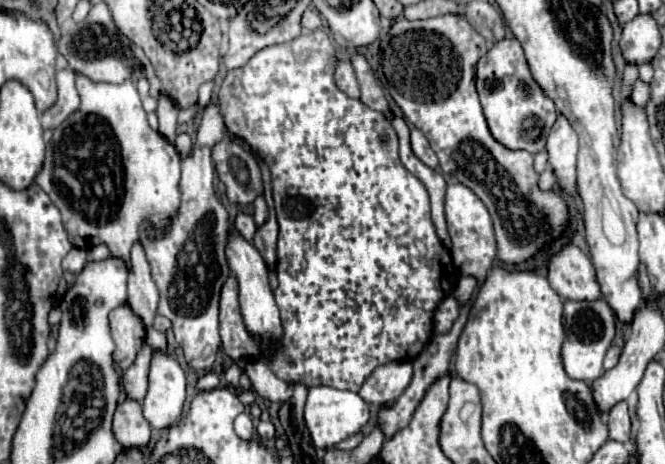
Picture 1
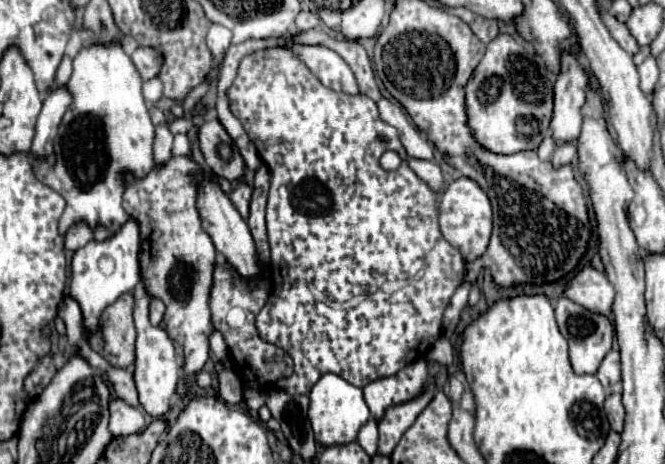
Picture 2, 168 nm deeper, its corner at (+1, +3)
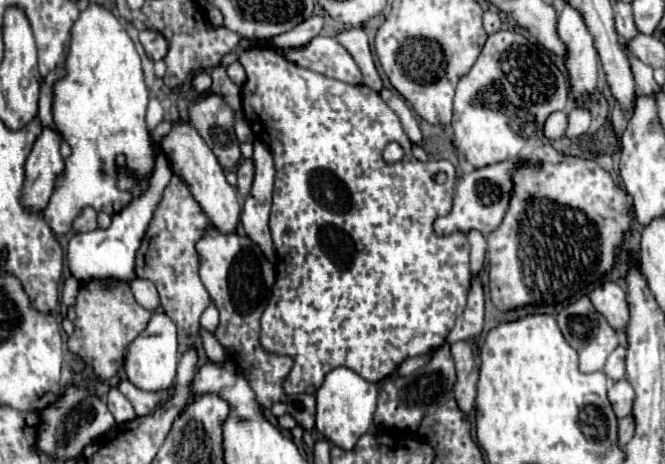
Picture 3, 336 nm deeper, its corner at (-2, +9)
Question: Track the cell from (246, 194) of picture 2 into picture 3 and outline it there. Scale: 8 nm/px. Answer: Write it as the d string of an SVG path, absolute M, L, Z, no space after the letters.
M243 159L237 167L237 189L243 197L247 197L251 183L253 183L253 173L255 173L255 165L253 159Z

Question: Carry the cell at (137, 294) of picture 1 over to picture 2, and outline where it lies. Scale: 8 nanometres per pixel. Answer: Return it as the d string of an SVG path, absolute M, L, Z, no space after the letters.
M142 279L134 287L132 297L134 297L134 323L136 323L136 333L138 333L138 337L136 337L136 371L134 371L134 381L136 381L136 389L140 393L142 409L152 419L160 419L168 411L170 399L176 393L180 371L178 371L176 357L174 357L174 345L172 345L168 333L162 327L154 327L150 323L150 319L148 319L148 313L150 313L148 307L150 307L152 295L146 289Z

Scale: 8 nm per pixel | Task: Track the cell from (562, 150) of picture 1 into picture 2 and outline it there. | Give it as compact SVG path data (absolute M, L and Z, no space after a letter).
M562 53L562 71L558 75L558 81L554 85L554 115L550 123L552 139L558 143L574 143L580 135L580 125L582 125L582 115L580 107L584 103L584 89L588 85L588 71L586 67L578 61L578 57L570 53Z

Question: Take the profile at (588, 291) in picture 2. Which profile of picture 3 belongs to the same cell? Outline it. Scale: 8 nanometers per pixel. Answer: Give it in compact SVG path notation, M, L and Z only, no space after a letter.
M609 281L603 287L593 289L589 293L589 299L615 331L625 331L629 323L629 305L625 291L617 283Z

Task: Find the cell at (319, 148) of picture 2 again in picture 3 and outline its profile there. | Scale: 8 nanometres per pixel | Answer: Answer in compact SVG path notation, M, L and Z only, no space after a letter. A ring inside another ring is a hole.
M251 47L245 49L239 55L239 63L247 71L247 81L243 85L243 113L245 121L249 123L255 139L265 143L271 149L273 161L275 161L275 189L273 189L273 207L271 207L271 235L273 243L279 255L279 261L285 269L287 281L277 281L273 287L271 301L263 313L261 321L261 347L267 353L275 355L287 355L293 359L293 369L289 377L285 379L285 393L295 395L295 393L315 393L325 375L333 371L335 367L349 367L355 373L359 373L363 379L379 383L387 379L397 367L417 355L429 355L437 347L445 343L447 333L453 329L455 319L463 313L465 301L467 301L467 291L471 285L471 271L469 271L469 243L467 237L457 231L449 237L437 237L433 233L433 221L435 215L447 215L451 211L451 201L453 201L453 187L455 187L455 167L449 161L429 161L421 163L413 157L411 153L411 141L405 135L399 117L381 101L379 93L369 89L367 85L349 85L341 83L335 79L329 79L325 75L319 75L315 71L303 69L291 61L287 61L281 53L269 49L269 47ZM389 143L399 143L405 151L403 155L403 165L389 165L383 159L383 149ZM437 173L445 173L445 181L437 181Z

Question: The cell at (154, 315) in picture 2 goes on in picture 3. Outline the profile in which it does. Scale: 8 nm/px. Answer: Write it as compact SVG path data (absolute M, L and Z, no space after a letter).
M135 277L131 283L131 291L135 295L135 301L139 305L143 305L149 311L155 311L159 307L159 297L157 297L157 289L149 279L139 279Z

